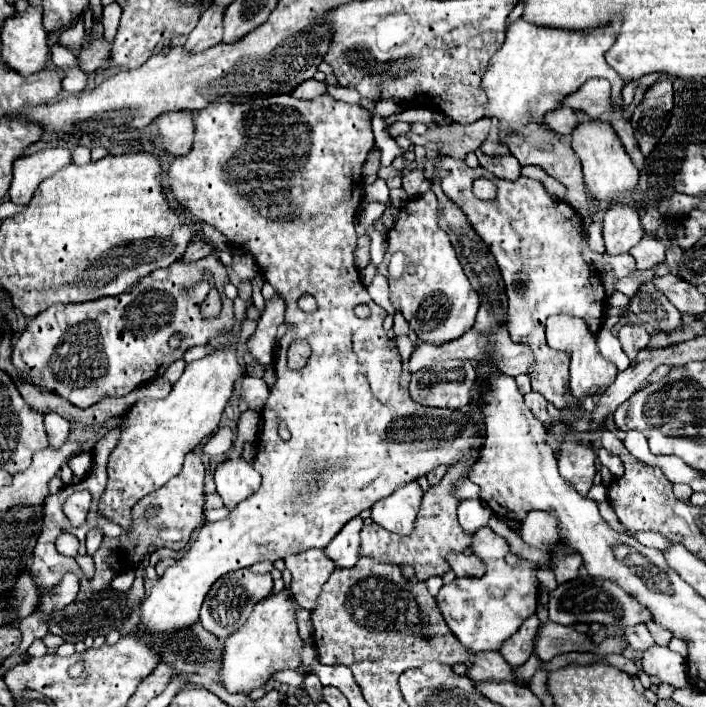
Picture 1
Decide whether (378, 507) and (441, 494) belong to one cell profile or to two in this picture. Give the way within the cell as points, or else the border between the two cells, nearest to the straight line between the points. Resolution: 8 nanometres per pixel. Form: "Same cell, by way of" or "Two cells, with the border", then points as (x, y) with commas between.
Two cells, with the border (374, 523), (395, 534), (403, 536), (410, 534), (413, 531), (414, 523), (420, 510), (424, 491)

